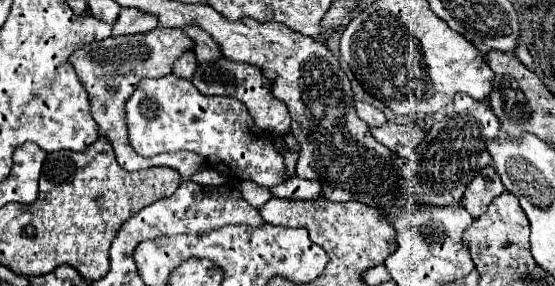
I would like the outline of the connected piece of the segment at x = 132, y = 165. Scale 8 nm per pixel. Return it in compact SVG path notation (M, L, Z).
M155 29L149 33L141 35L125 35L125 37L107 37L103 41L91 43L83 49L79 49L73 57L71 63L75 65L75 71L85 85L91 101L91 113L93 119L99 125L99 133L105 135L115 151L115 157L119 165L127 171L139 171L139 169L149 169L149 167L171 167L179 171L183 179L189 179L197 171L201 171L207 164L205 159L197 157L195 153L189 151L177 151L177 153L161 153L157 157L145 159L129 147L129 135L127 135L127 123L125 123L125 103L135 91L135 85L143 77L163 77L171 73L173 63L177 57L181 57L185 51L193 51L193 41L181 31L181 29Z

